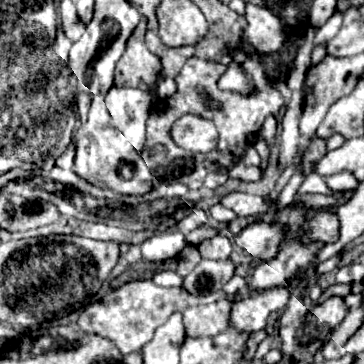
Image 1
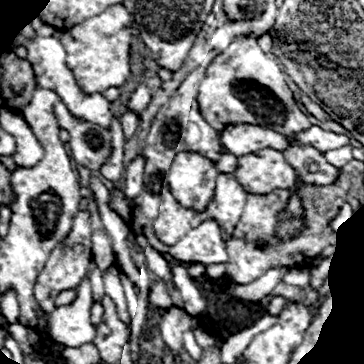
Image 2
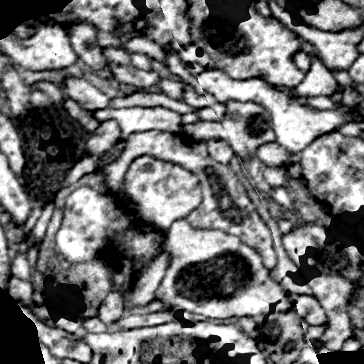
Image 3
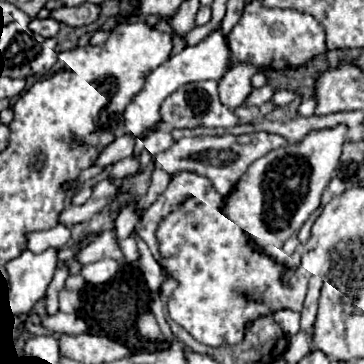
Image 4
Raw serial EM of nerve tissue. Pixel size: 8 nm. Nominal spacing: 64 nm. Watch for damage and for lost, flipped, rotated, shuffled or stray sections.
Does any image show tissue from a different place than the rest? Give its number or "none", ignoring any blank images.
none

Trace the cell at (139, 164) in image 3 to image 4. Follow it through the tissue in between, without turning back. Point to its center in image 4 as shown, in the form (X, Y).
(224, 281)

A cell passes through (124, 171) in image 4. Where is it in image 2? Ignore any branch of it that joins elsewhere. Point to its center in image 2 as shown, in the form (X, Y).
(114, 290)

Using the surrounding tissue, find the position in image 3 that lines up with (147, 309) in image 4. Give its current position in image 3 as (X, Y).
(64, 171)

